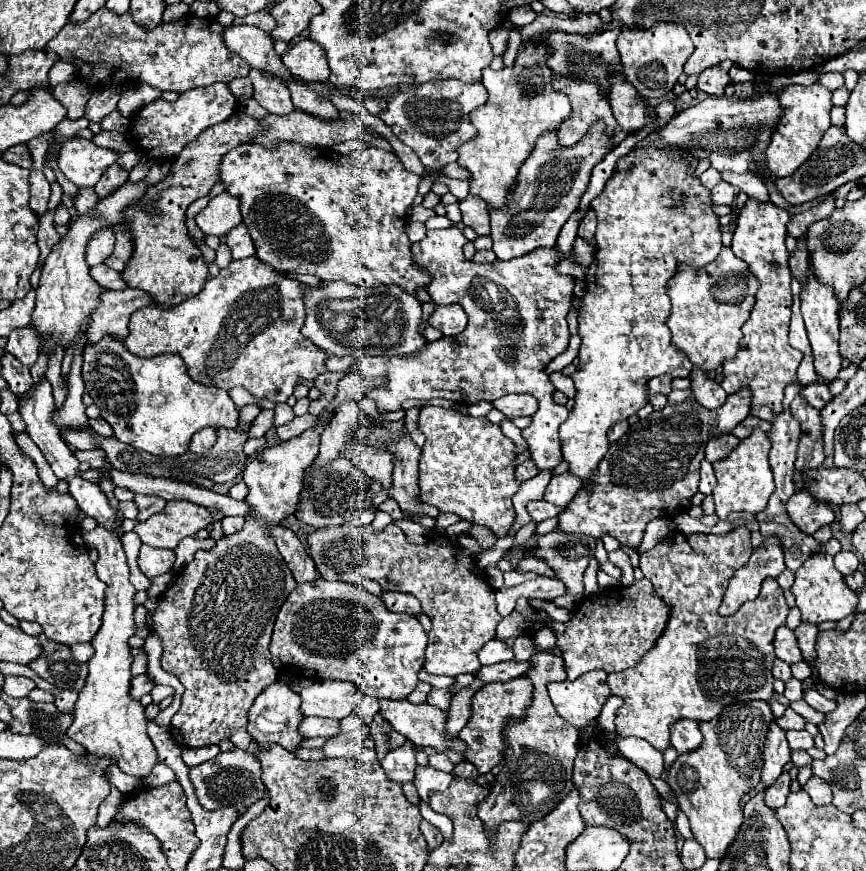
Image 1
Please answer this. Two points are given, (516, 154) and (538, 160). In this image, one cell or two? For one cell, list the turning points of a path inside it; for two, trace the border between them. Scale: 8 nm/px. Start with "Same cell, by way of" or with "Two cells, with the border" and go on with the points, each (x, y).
Two cells, with the border (513, 195), (513, 191), (517, 186), (518, 174), (525, 161), (528, 161), (533, 149), (535, 149), (539, 137), (544, 136), (548, 132), (557, 132)

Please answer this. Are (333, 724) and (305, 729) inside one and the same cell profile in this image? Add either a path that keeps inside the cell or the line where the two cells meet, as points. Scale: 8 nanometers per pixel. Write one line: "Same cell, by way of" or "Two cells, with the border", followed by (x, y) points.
Same cell, by way of (319, 730)

